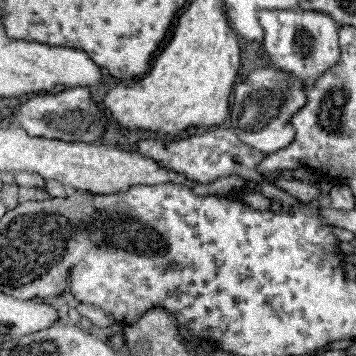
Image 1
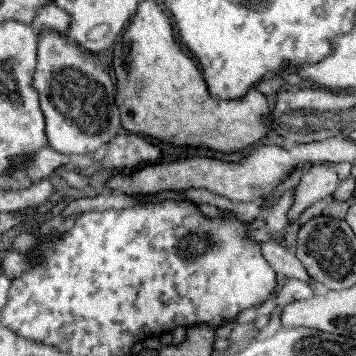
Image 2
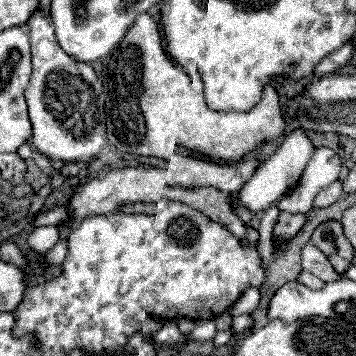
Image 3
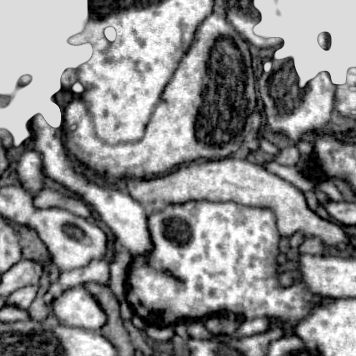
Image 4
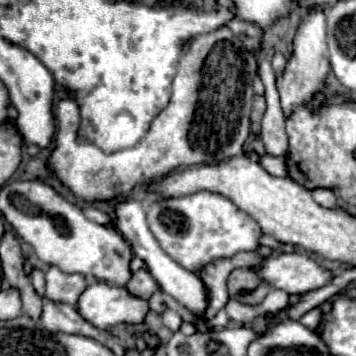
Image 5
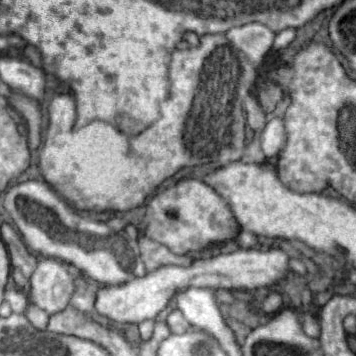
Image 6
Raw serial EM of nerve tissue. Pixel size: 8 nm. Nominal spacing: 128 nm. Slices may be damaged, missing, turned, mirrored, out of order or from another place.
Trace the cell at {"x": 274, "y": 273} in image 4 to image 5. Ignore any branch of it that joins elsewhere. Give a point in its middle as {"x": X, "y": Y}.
{"x": 195, "y": 230}

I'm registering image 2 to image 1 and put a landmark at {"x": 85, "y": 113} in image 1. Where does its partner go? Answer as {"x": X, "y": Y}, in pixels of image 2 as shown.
{"x": 270, "y": 113}

